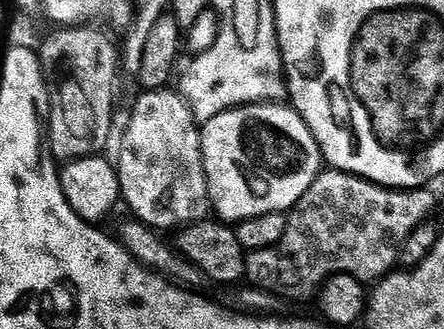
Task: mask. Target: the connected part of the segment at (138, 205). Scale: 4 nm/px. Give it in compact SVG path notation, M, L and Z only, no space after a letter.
M164 88L140 95L119 146L119 192L138 221L159 232L175 232L193 222L204 221L211 210L203 167L201 126L182 93L174 94L171 88Z

